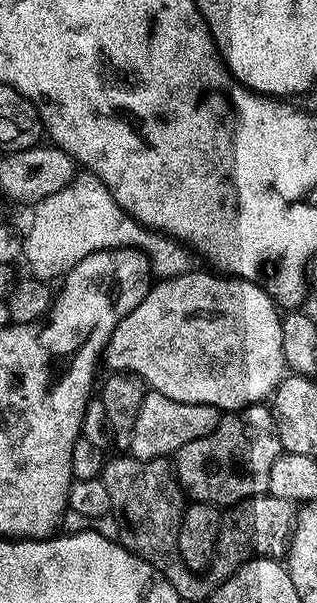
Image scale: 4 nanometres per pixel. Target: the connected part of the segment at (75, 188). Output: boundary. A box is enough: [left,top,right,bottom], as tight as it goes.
[23,173,195,281]

